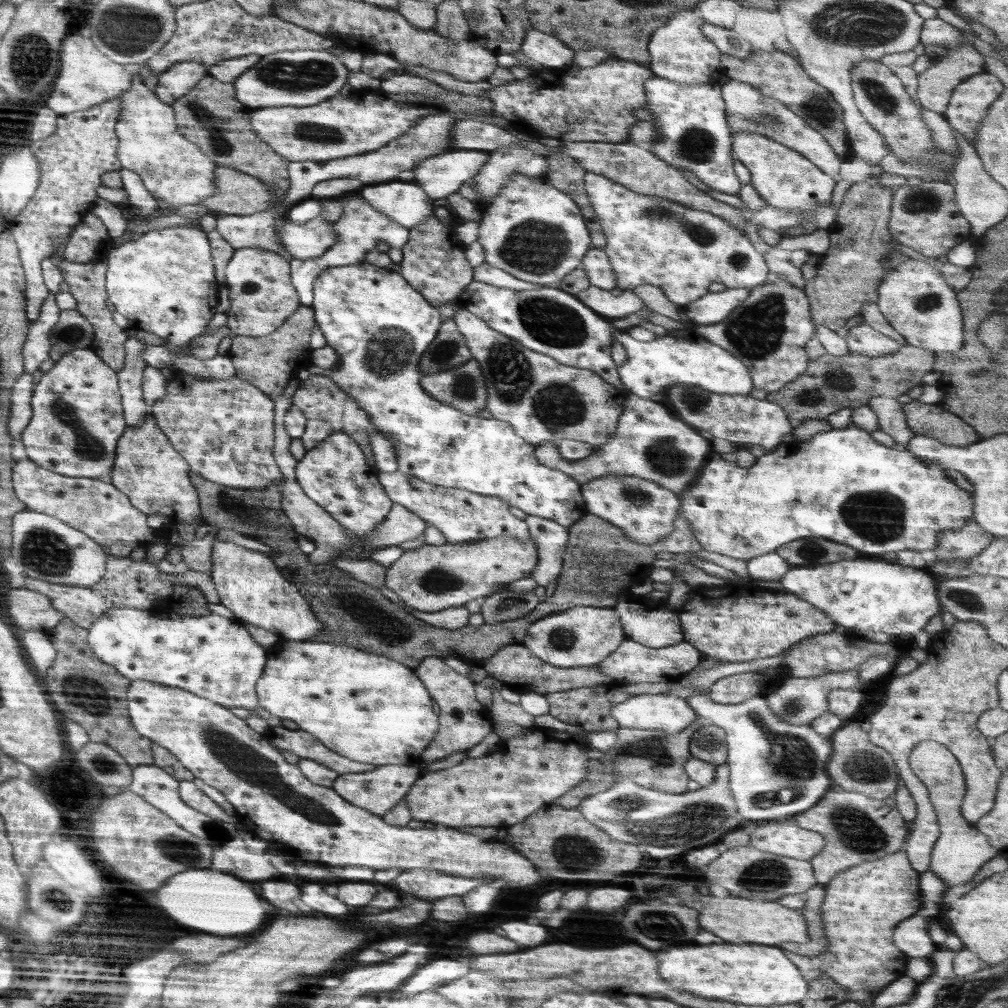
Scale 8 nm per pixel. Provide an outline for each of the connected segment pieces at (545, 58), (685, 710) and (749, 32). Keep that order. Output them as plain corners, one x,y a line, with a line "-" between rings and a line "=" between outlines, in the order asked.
532,26
526,30
521,52
530,60
550,68
560,68
570,63
576,53
558,38
540,32
=
672,694
633,695
632,698
620,704
614,704
610,708
610,715
618,721
618,726
622,728
662,730
666,734
678,734
690,726
694,720
698,720
698,714
686,703
686,699
672,696
=
741,7
731,29
745,42
760,50
771,48
771,51
775,51
774,42
785,35
784,24
776,10

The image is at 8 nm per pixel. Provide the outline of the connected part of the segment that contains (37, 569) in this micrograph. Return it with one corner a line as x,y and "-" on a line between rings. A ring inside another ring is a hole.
25,509
12,520
12,558
28,578
52,580
52,584
89,586
107,572
108,551
87,533
47,513

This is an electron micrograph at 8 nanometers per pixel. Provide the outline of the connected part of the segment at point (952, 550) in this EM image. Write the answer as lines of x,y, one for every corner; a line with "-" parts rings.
974,520
962,524
960,530
946,530
938,534
938,546
934,548
938,559
970,559
982,550
986,550
992,542
992,534
982,529

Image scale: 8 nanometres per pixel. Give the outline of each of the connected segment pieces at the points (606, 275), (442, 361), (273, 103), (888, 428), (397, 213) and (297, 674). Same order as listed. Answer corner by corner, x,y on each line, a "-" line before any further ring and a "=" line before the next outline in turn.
591,248
586,252
582,262
582,269
592,286
602,290
616,288
616,273
610,265
608,255
602,248
=
450,318
442,321
436,338
420,356
418,368
423,375
436,374
436,372
458,368
470,358
472,353
466,346
466,340
458,331
456,322
=
292,50
261,57
233,83
235,100
247,109
312,106
337,95
348,82
348,69
337,56
324,50
=
878,396
872,398
867,406
876,414
879,429
894,438
896,448
906,448
915,432
907,425
903,404
891,397
=
396,180
368,186
362,190
362,196
374,209
409,229
434,215
433,199
410,181
=
280,639
266,649
267,664
255,686
259,705
264,710
282,720
296,722
300,729
310,732
324,746
350,760
375,766
421,763
422,752
438,732
439,718
434,712
433,698
413,669
386,656
368,654
342,644

